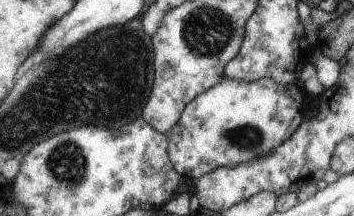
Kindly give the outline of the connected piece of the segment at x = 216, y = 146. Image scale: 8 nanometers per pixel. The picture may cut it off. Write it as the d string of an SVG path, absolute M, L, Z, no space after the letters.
M225 77L184 109L178 125L170 132L171 161L182 181L191 187L220 167L262 159L295 135L305 121L305 109L312 104L311 99L300 83L284 85L269 78L242 82Z

